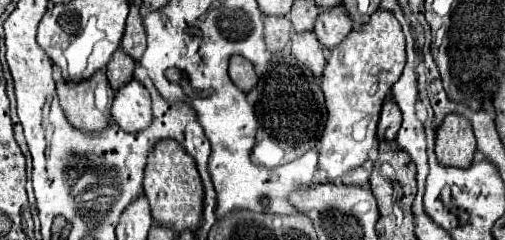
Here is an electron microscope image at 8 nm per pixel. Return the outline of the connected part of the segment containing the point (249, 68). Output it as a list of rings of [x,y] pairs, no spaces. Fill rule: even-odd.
[[[232,56],[230,58],[230,68],[228,68],[228,74],[230,74],[230,78],[232,78],[232,82],[240,88],[240,90],[244,90],[244,92],[248,92],[254,84],[256,84],[256,72],[254,72],[254,66],[246,60],[246,58],[242,58],[242,56]]]

